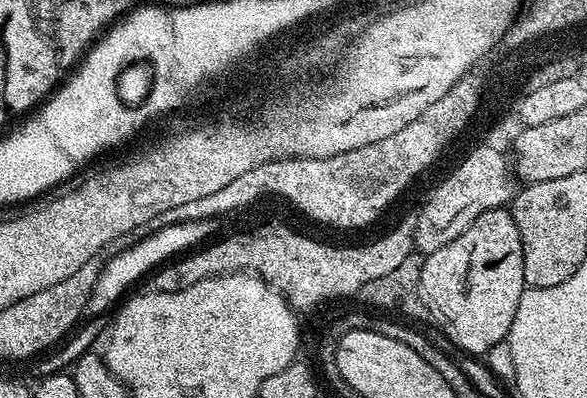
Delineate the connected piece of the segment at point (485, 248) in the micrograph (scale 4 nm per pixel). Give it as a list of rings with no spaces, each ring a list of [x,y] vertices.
[[[497,207],[488,213],[480,213],[456,241],[448,241],[444,249],[429,252],[422,260],[422,298],[429,310],[446,322],[446,335],[462,351],[470,355],[485,356],[492,345],[503,342],[512,329],[512,317],[516,317],[516,305],[526,291],[524,281],[524,249],[520,245],[520,229],[506,207]]]

